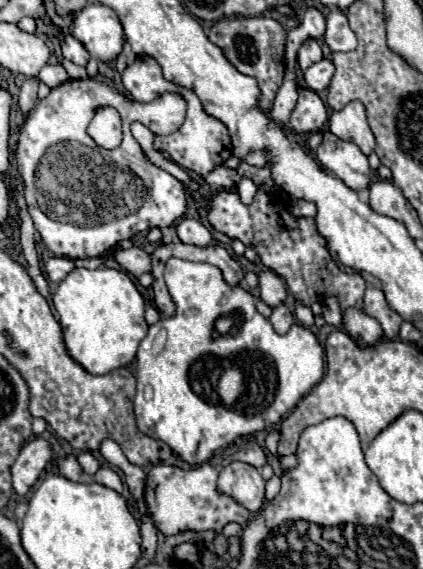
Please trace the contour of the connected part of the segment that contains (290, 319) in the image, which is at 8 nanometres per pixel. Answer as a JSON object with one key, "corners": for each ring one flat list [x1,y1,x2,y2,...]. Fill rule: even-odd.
{"corners":[[282,304,282,306,276,306,276,308,272,310,270,322,272,322,272,326,274,326,274,330,276,330,278,334,284,334,284,332,288,332,290,326,294,324,294,316,292,316,292,312,288,310,288,306]]}

